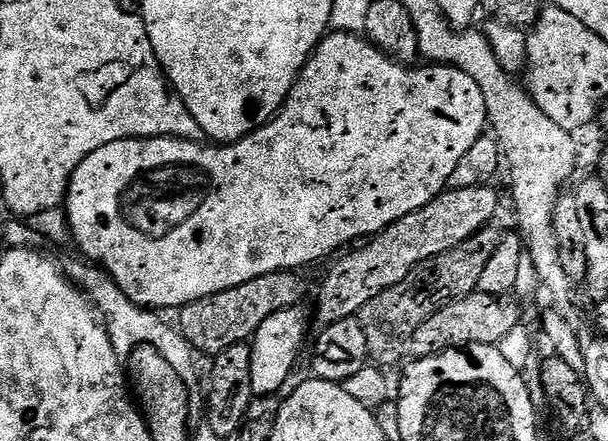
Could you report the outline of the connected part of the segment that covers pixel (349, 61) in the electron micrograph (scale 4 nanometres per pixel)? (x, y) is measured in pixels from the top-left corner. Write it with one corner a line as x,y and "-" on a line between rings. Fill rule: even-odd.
331,31
320,41
307,60
307,66
300,71
299,80
287,97
287,104
279,108
268,125
255,129
249,136
230,143
200,143
180,137
126,137
124,141
108,143
93,151
76,167
67,188
65,210
70,236
79,244
78,252
92,262
100,263
134,305
150,311
178,311
197,299
229,291
229,287
241,287
241,283
249,283
249,279
257,279
261,275
303,271
306,265
323,261
330,253
338,254
344,247
360,239
370,239
394,221
400,221
405,215
425,207
448,185
453,189
487,185
490,177
500,172
500,165
498,143
491,135
479,137
483,129
485,114
481,91
465,71
450,64
400,65
362,36

